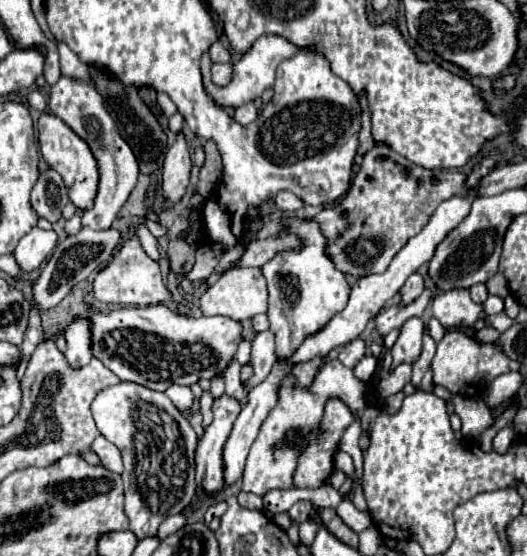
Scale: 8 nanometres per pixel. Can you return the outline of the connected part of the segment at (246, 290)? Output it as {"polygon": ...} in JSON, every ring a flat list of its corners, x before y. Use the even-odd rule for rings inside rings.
{"polygon":[[229,269,225,275,219,277,215,285,201,295,201,311,203,315,225,315,235,321,253,319,259,313,267,311,267,291,265,291,265,277,259,269]]}

